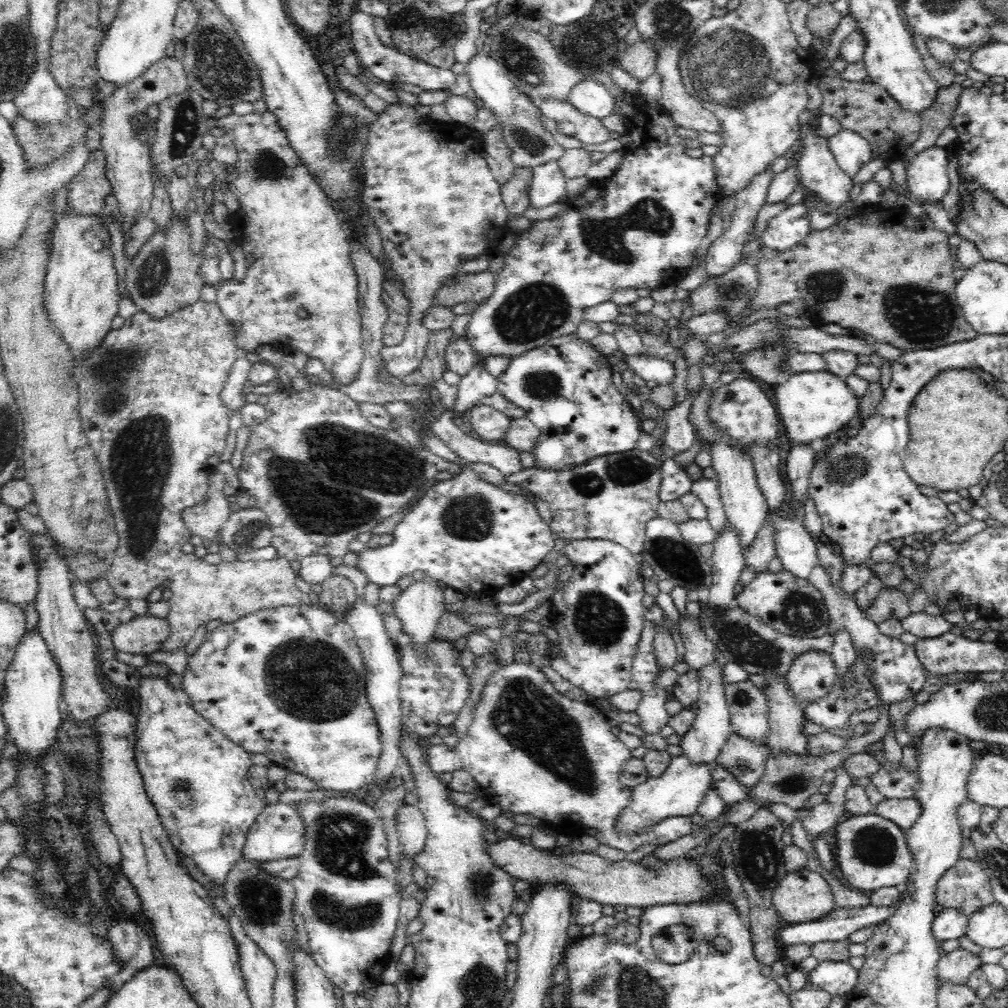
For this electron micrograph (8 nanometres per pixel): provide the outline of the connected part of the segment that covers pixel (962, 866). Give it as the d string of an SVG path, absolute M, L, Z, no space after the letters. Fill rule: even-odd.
M961 858L936 886L936 904L958 909L967 917L995 901L990 877L976 860Z

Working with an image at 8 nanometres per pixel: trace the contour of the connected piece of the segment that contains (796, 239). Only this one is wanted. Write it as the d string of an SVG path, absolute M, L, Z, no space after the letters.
M804 202L788 205L778 216L772 218L761 235L764 247L777 251L789 251L808 236L812 229Z

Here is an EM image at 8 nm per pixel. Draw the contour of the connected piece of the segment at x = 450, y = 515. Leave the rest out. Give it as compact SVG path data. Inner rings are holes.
M465 465L458 474L454 474L452 477L448 478L448 480L434 481L432 487L423 494L418 504L413 506L413 508L404 515L402 521L395 526L392 538L392 544L377 549L367 547L366 550L358 553L358 564L356 564L356 568L358 568L360 572L366 574L368 582L378 584L380 587L395 585L402 576L412 575L415 570L421 570L421 572L428 575L428 577L442 582L444 586L450 586L463 594L474 596L478 599L484 597L492 598L495 592L504 585L516 585L522 582L525 577L528 577L528 573L534 570L540 562L544 562L544 558L552 552L555 540L552 538L551 525L544 523L534 502L528 500L523 495L504 491L497 487L496 484L488 483L480 479L478 473L475 473L469 467L465 467Z

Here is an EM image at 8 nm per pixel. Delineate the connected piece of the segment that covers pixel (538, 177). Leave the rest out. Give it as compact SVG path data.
M559 161L535 167L530 186L530 206L538 209L558 203L566 196L566 182Z

